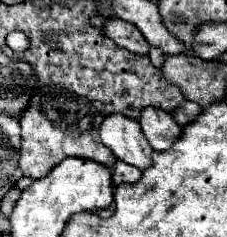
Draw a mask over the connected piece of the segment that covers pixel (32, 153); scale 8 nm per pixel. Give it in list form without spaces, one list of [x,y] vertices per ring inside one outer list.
[[[54,87],[34,89],[28,107],[20,115],[22,127],[22,143],[20,143],[20,169],[26,177],[40,179],[50,173],[52,165],[58,165],[64,157],[86,157],[100,161],[108,167],[114,165],[116,157],[98,141],[98,125],[102,123],[102,115],[86,101],[86,97],[76,95],[72,91],[58,91]]]

